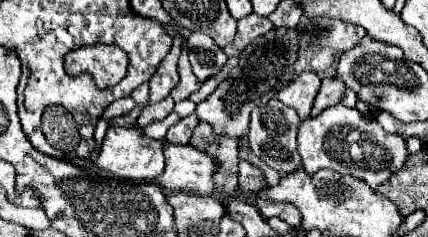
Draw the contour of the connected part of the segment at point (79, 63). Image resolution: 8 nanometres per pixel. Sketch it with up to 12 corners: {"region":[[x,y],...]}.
{"region":[[89,45],[67,53],[65,71],[91,73],[99,89],[127,75],[117,45]]}

